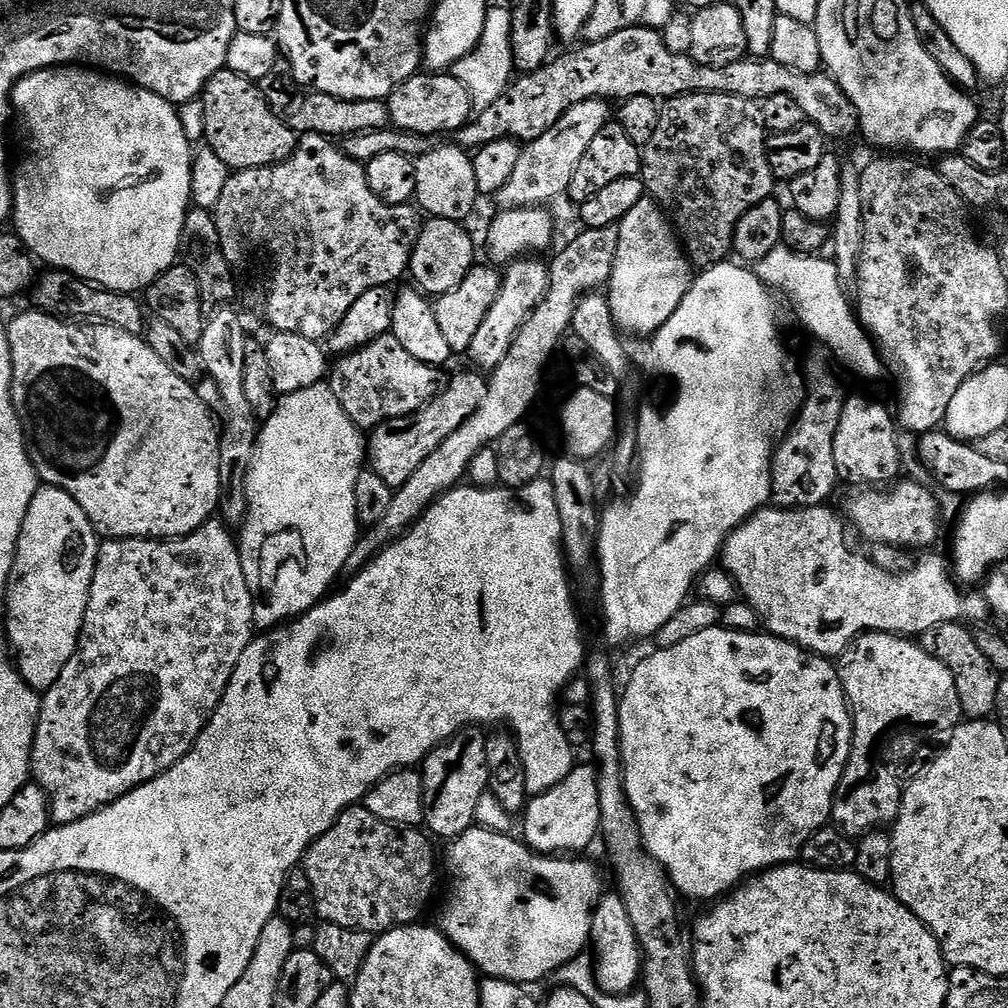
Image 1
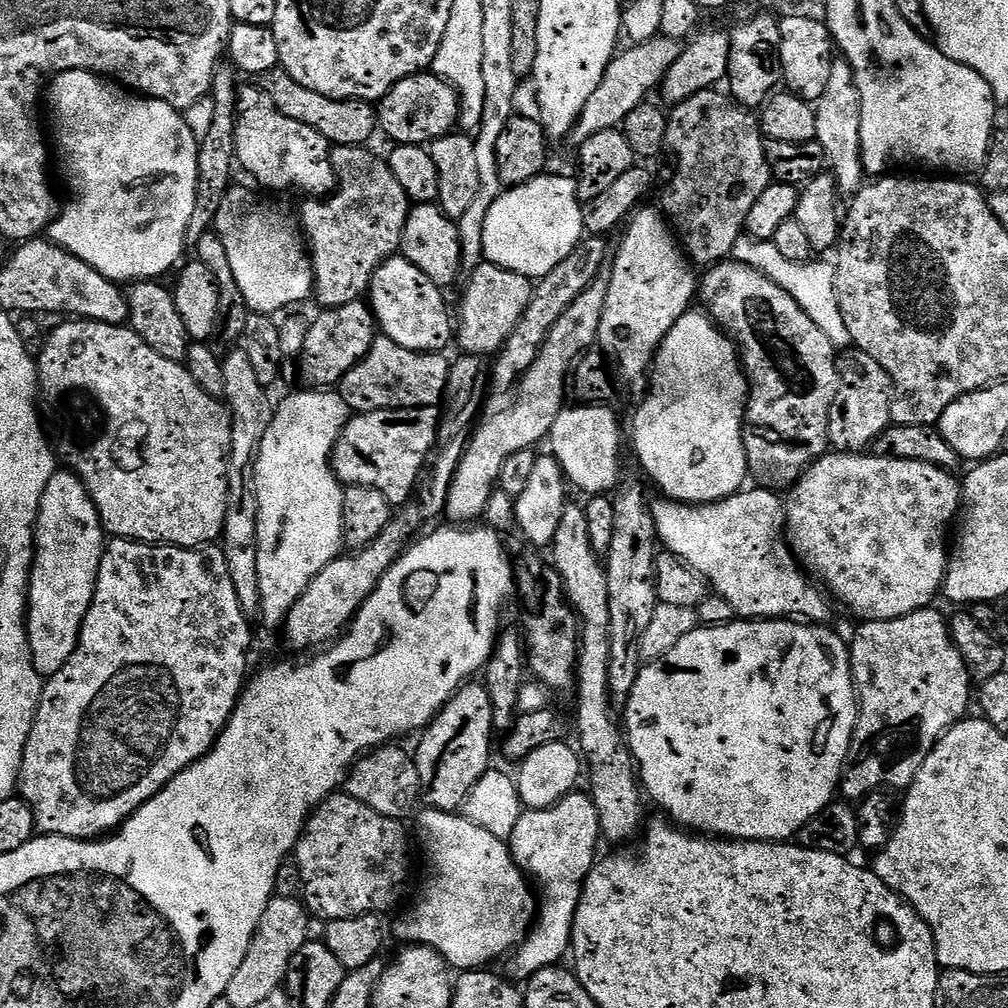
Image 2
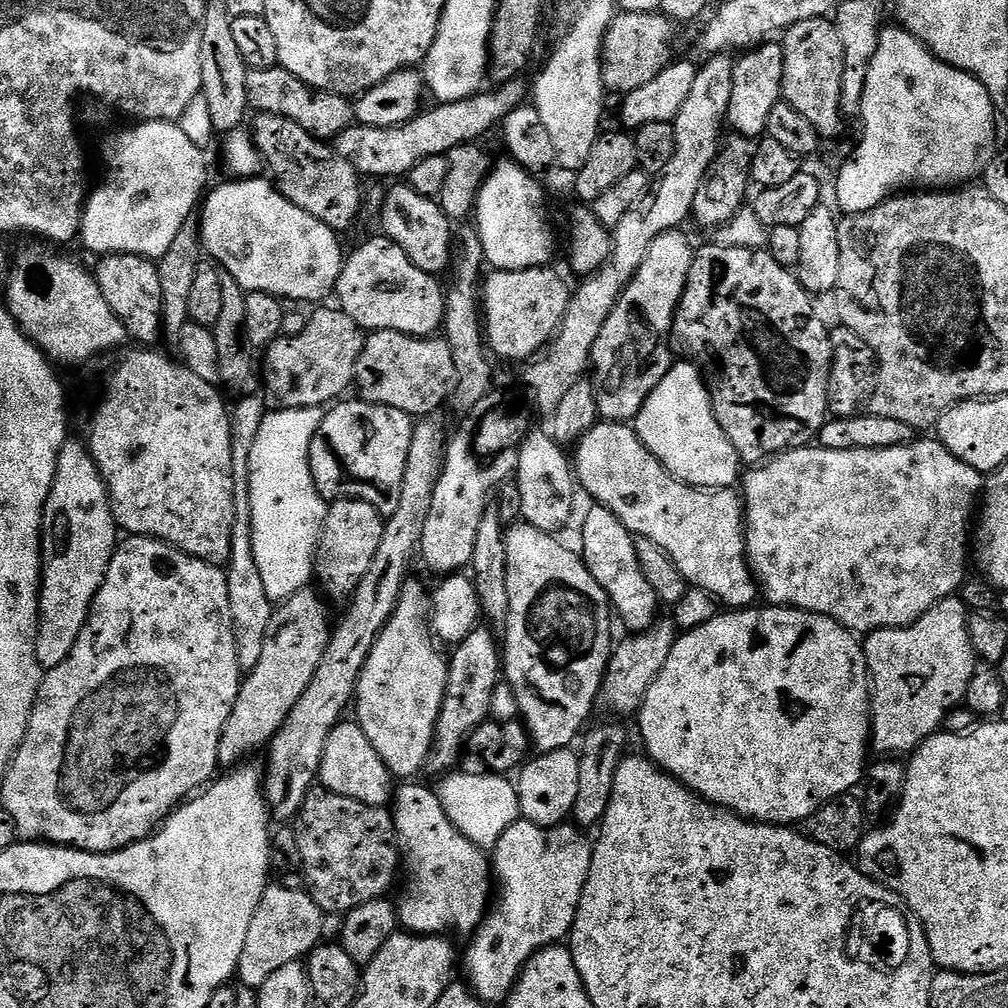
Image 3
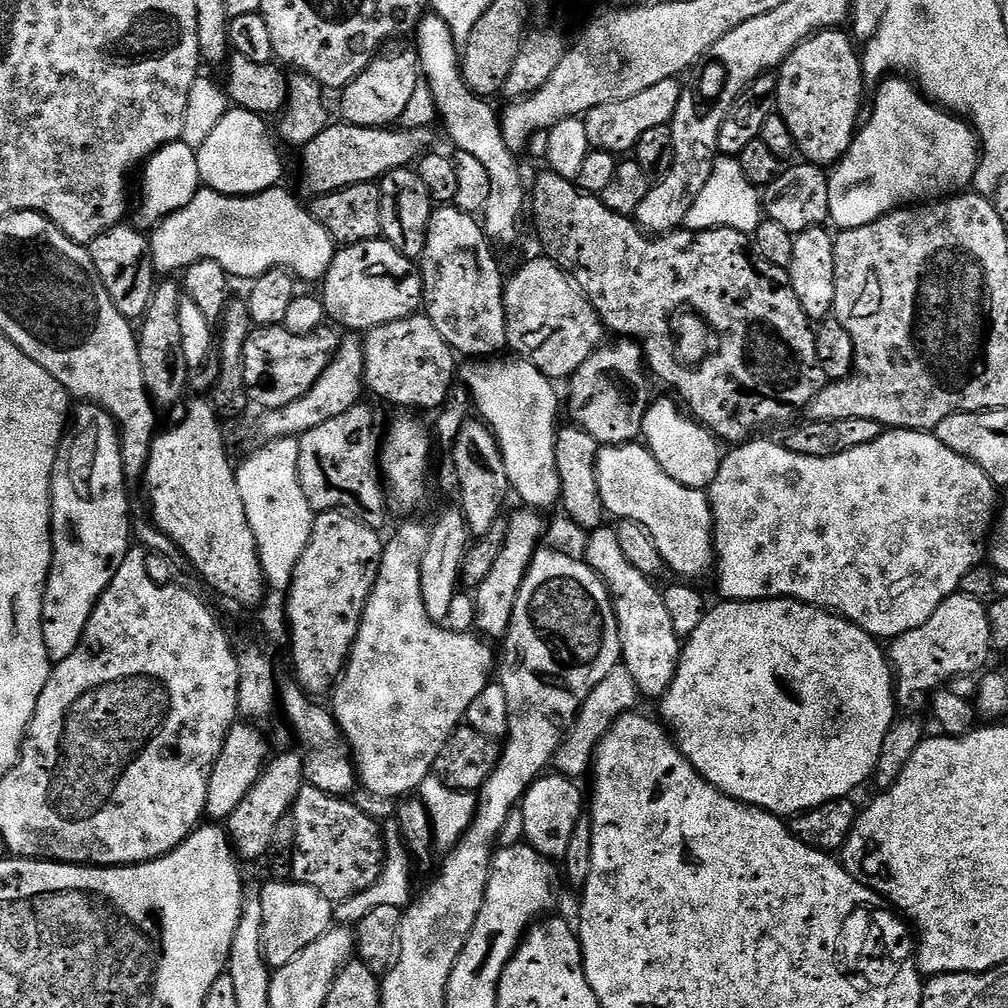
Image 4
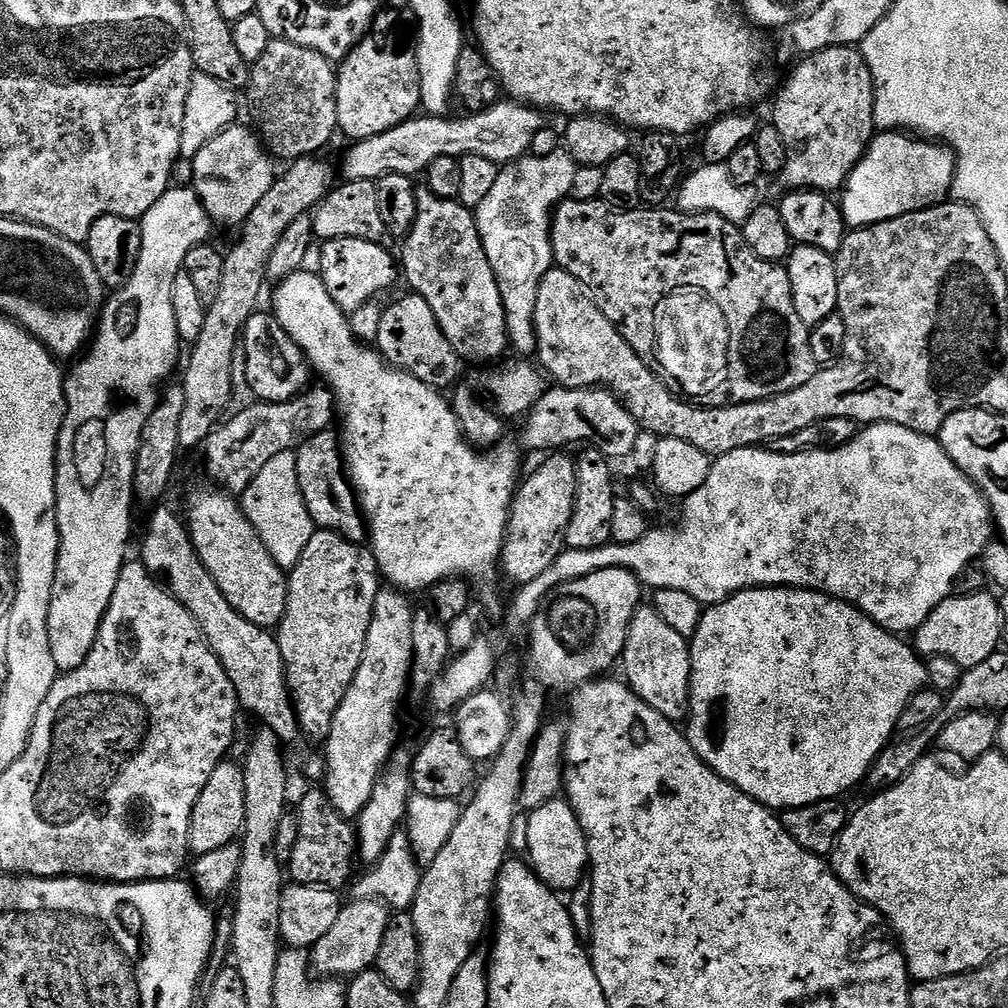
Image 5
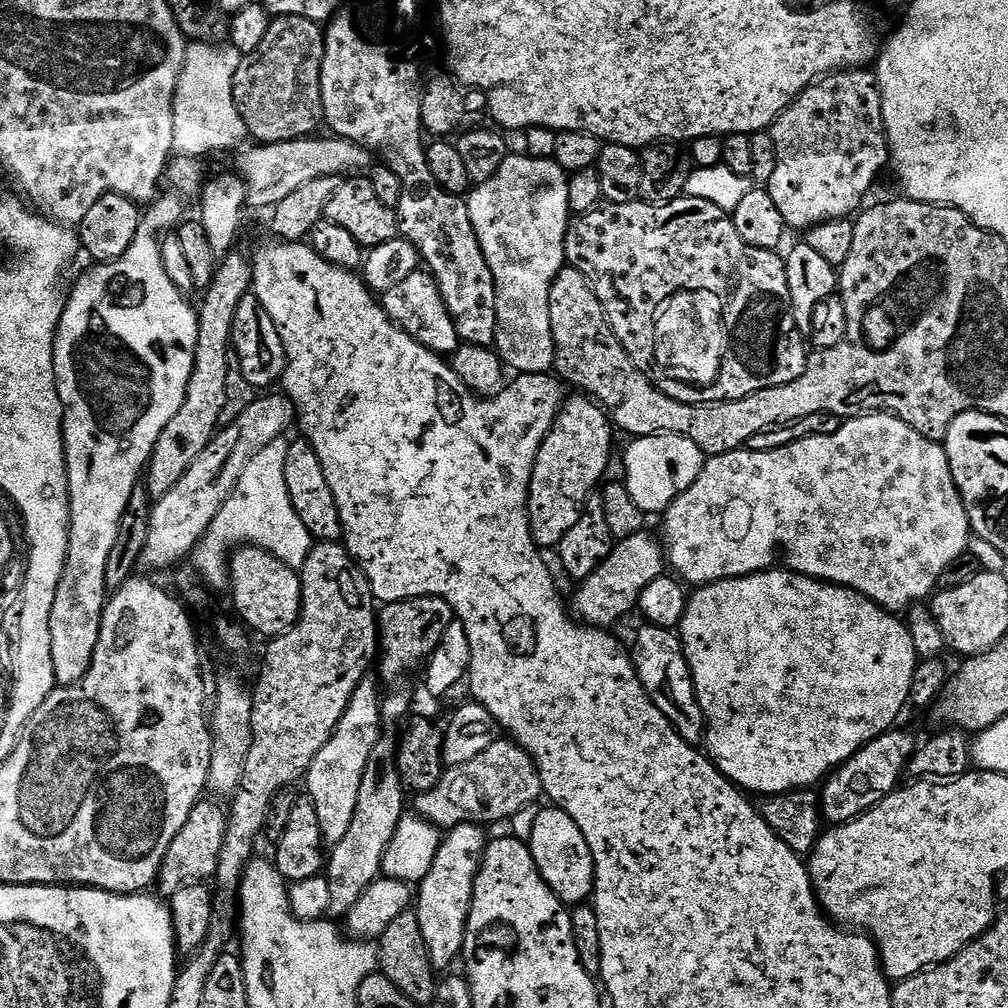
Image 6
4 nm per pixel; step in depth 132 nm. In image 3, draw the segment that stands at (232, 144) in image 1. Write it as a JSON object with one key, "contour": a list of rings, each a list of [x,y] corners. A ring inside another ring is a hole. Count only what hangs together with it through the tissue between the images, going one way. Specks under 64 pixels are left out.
{"contour":[[[269,112],[259,113],[255,118],[250,128],[263,167],[266,170],[268,167],[267,175],[276,189],[294,202],[298,210],[306,210],[306,214],[318,218],[318,222],[330,226],[333,232],[344,234],[360,212],[360,199],[364,196],[360,190],[361,174],[325,141],[302,130],[298,122]]]}

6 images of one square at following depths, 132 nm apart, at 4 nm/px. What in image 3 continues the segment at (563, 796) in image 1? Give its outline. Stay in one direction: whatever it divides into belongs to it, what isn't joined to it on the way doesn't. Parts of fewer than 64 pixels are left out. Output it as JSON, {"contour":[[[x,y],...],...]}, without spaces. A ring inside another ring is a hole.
{"contour":[[[521,818],[505,830],[502,838],[498,838],[496,847],[491,849],[490,867],[498,891],[490,911],[471,937],[472,945],[462,952],[462,972],[464,968],[468,975],[466,983],[479,1000],[485,1000],[490,1006],[503,1005],[516,987],[524,963],[540,949],[559,945],[569,939],[592,861],[592,844],[584,841],[583,835],[585,833],[579,827],[568,822],[555,828],[543,828]]]}

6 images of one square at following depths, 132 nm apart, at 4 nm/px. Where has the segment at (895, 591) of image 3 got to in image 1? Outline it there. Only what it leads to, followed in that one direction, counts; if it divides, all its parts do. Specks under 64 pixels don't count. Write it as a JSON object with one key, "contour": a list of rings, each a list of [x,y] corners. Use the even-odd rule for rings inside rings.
{"contour":[[[903,480],[893,483],[887,490],[857,491],[856,497],[848,504],[847,523],[855,531],[857,528],[872,544],[885,544],[888,548],[931,549],[928,547],[940,532],[940,508],[922,485]]]}

